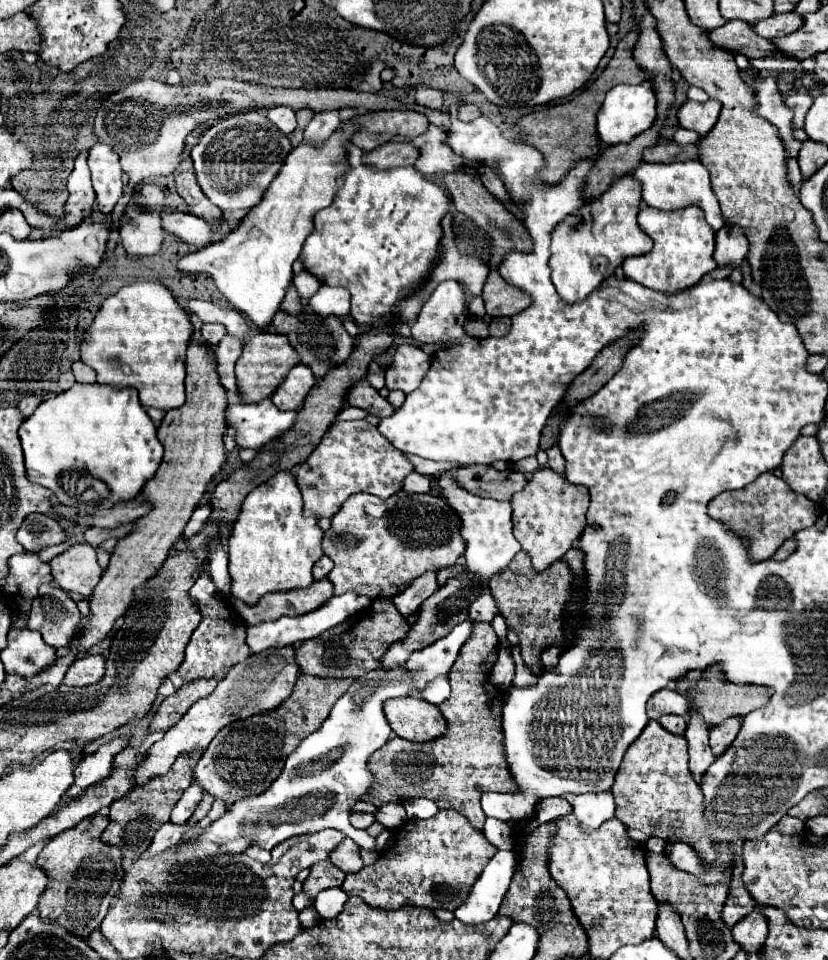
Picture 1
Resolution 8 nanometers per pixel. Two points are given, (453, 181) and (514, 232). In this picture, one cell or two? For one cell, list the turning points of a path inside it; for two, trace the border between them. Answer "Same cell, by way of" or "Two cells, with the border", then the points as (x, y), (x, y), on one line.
Same cell, by way of (481, 207)

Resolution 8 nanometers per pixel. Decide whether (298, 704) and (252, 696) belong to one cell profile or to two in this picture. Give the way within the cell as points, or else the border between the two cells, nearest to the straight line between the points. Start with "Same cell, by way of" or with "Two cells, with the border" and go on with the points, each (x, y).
Two cells, with the border (226, 726), (229, 726), (229, 723), (246, 719), (251, 715), (275, 710), (283, 701), (290, 698), (299, 680), (299, 675), (302, 674)

